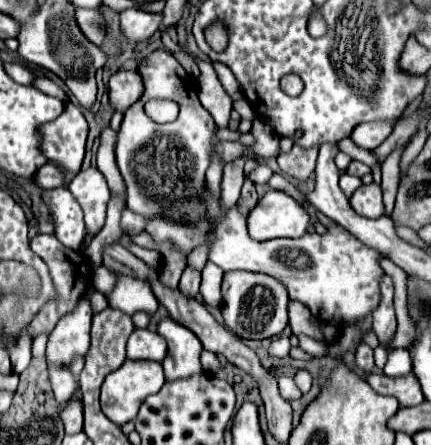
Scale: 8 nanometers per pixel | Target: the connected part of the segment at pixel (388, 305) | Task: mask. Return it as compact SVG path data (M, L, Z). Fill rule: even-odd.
M382 275L380 279L380 305L372 311L374 333L380 339L380 345L388 349L390 339L396 333L396 313L394 313L394 283L392 277Z

